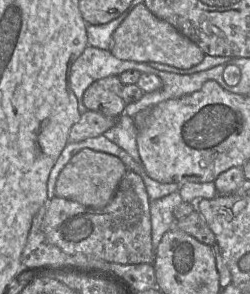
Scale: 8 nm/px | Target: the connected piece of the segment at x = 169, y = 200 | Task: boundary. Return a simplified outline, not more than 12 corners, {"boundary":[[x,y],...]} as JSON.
{"boundary":[[178,191],[150,201],[152,247],[174,228]]}

